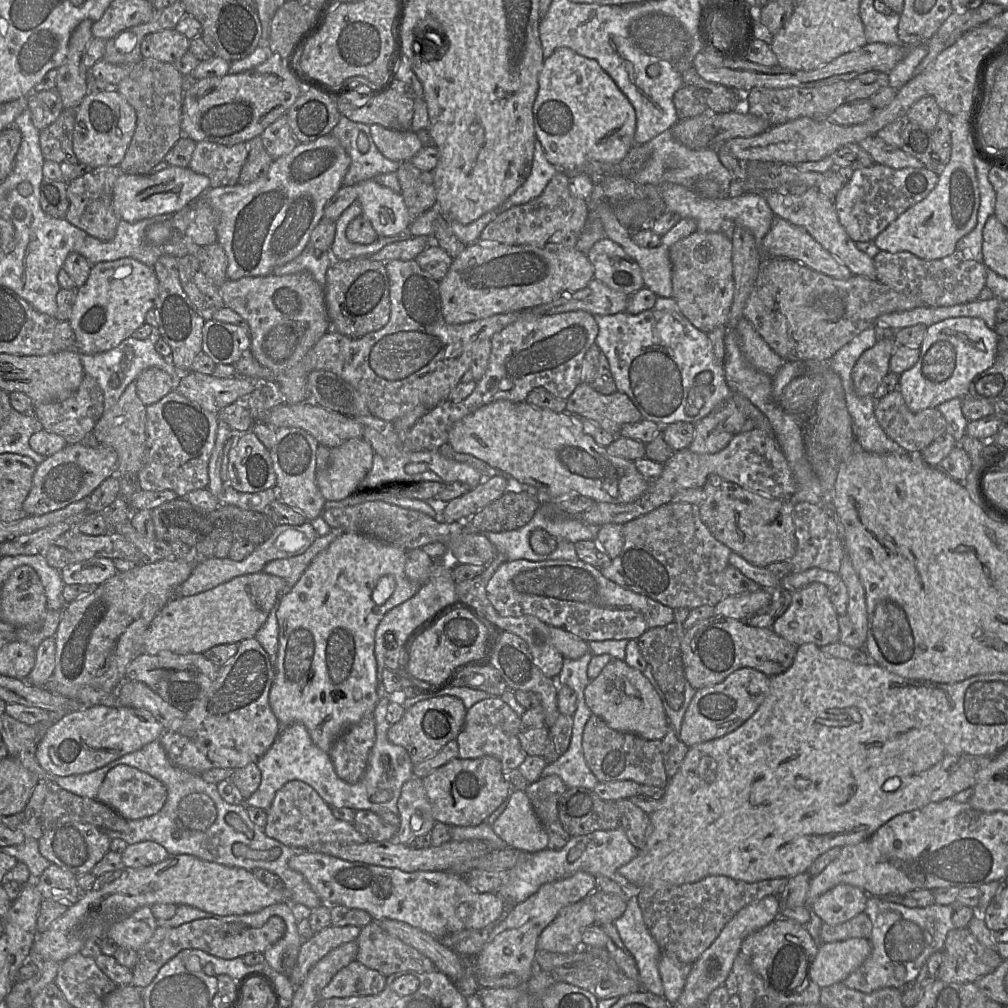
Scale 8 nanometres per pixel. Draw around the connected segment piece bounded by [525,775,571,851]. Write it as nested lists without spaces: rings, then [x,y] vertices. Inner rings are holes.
[[[550,775],[529,783],[525,790],[536,816],[548,834],[549,850],[561,850],[571,838],[558,817],[558,801],[567,788],[559,776]]]

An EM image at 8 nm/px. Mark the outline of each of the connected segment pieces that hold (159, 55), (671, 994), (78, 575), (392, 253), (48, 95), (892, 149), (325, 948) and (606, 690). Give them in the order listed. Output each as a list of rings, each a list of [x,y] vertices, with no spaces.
[[[165,29],[146,35],[141,42],[144,59],[173,64],[189,51],[190,40],[173,29]]]
[[[662,953],[658,969],[664,989],[663,997],[670,1004],[673,1004],[682,993],[691,968],[692,964],[680,962]]]
[[[94,557],[71,564],[60,571],[65,584],[94,584],[98,586],[117,572],[114,561],[105,557]]]
[[[434,235],[412,236],[385,246],[380,251],[369,255],[369,258],[383,263],[390,260],[409,261],[415,259],[428,246],[437,246]]]
[[[56,89],[32,91],[27,97],[27,109],[31,113],[31,120],[40,131],[51,125],[64,109],[60,94]]]
[[[877,135],[869,136],[858,144],[871,155],[875,163],[891,168],[923,168],[924,164],[901,148],[890,145]]]
[[[330,925],[315,933],[311,939],[304,941],[296,965],[290,972],[289,978],[294,987],[303,982],[312,967],[326,954],[342,944],[355,941],[360,931],[360,927],[353,925],[343,927]]]
[[[616,658],[603,668],[601,673],[589,682],[585,689],[585,701],[592,714],[601,718],[610,728],[619,732],[634,733],[648,740],[662,740],[669,730],[669,721],[662,701],[652,683],[643,672]]]

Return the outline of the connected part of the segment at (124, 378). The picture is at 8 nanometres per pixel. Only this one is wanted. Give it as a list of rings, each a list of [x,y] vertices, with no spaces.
[[[131,336],[123,340],[117,347],[93,355],[80,354],[84,373],[95,378],[104,394],[104,410],[112,408],[120,399],[126,387],[149,367],[159,368],[168,373],[173,382],[174,389],[183,377],[183,371],[175,367],[171,356],[162,356],[155,348],[155,343],[150,339],[137,339]]]

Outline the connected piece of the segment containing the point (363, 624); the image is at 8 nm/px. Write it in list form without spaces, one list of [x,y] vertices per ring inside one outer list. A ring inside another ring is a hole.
[[[342,533],[330,545],[320,552],[310,563],[298,582],[280,597],[276,612],[279,625],[278,656],[275,664],[275,678],[269,693],[269,705],[277,717],[281,728],[294,723],[303,724],[309,732],[312,742],[328,753],[332,744],[351,726],[364,716],[373,713],[380,698],[378,695],[377,662],[375,658],[375,634],[377,626],[387,612],[404,603],[419,590],[419,585],[412,582],[405,573],[407,550],[386,544],[370,536],[356,533]]]

